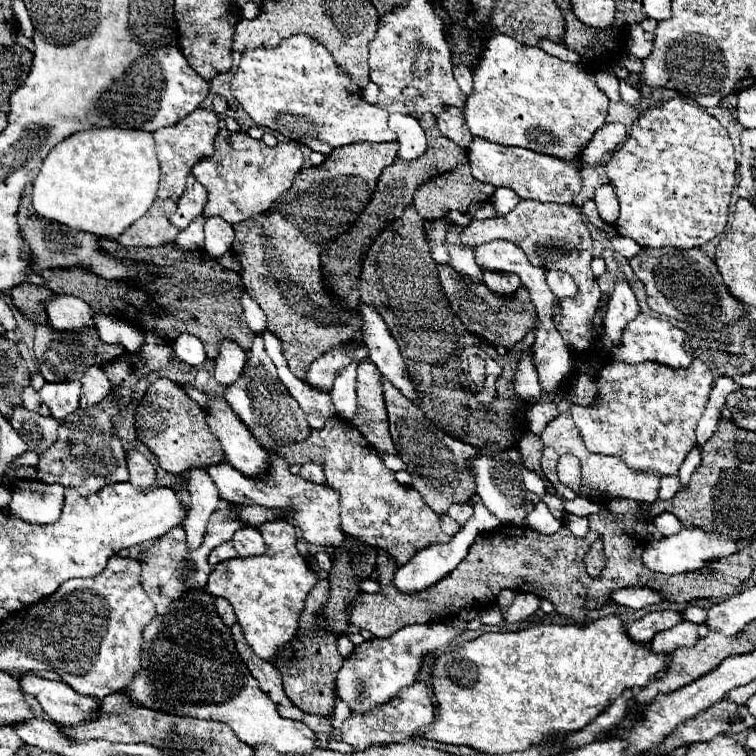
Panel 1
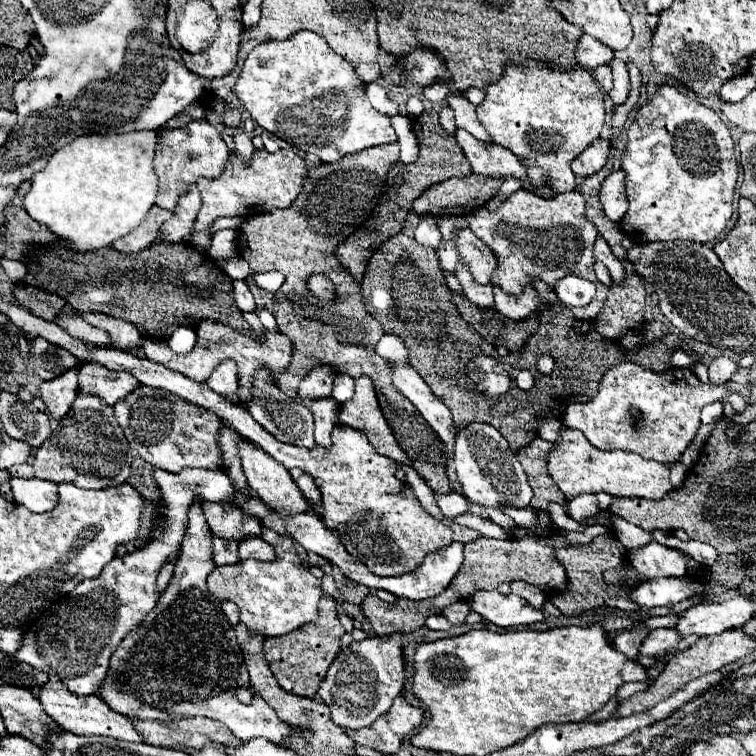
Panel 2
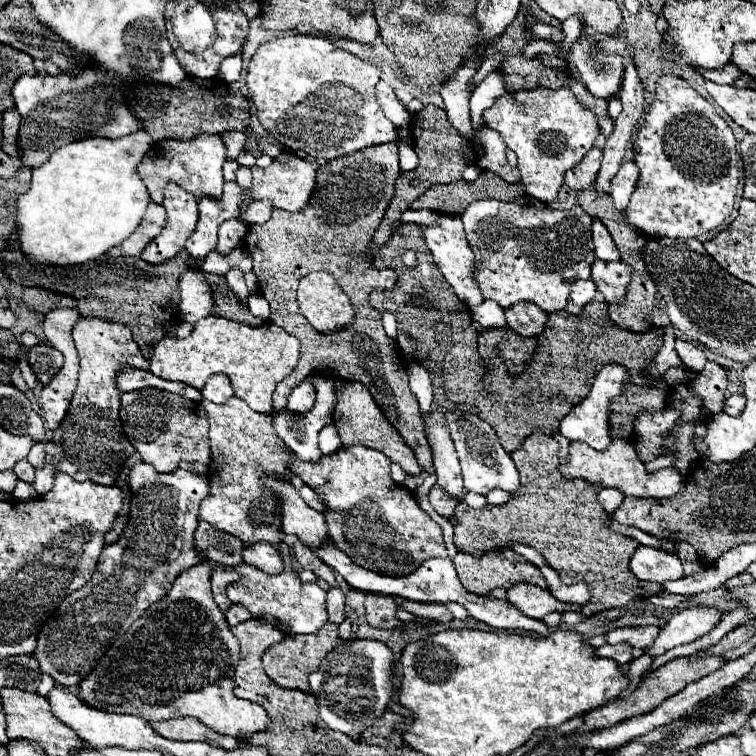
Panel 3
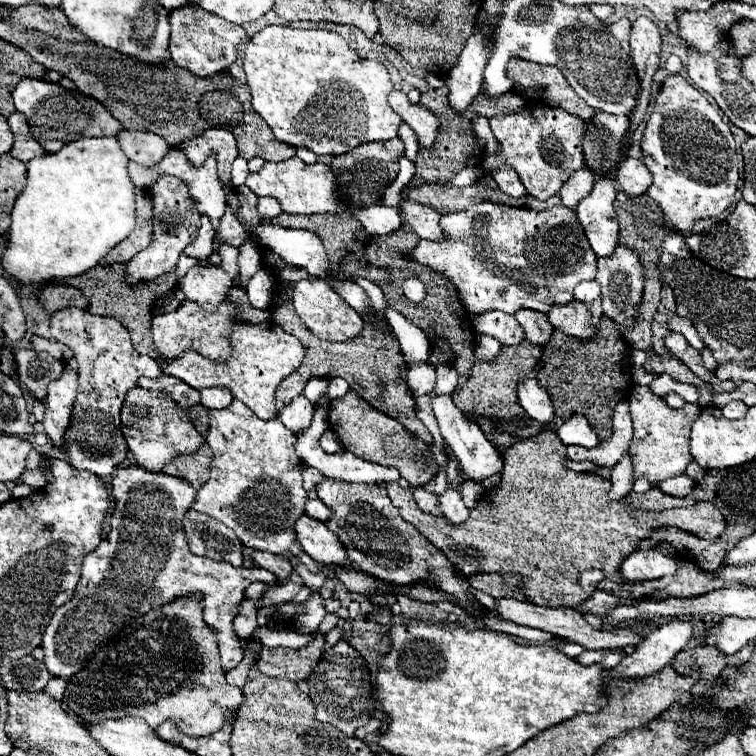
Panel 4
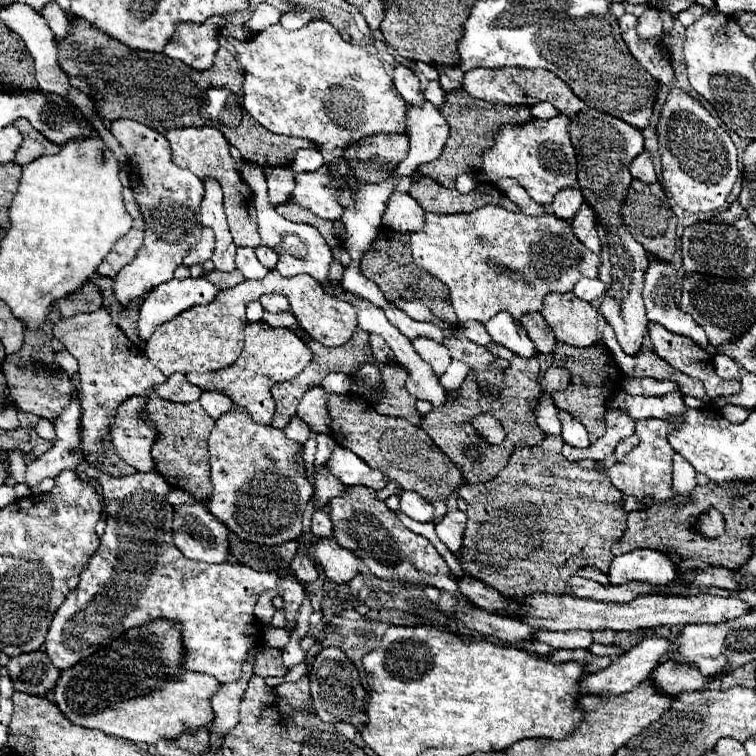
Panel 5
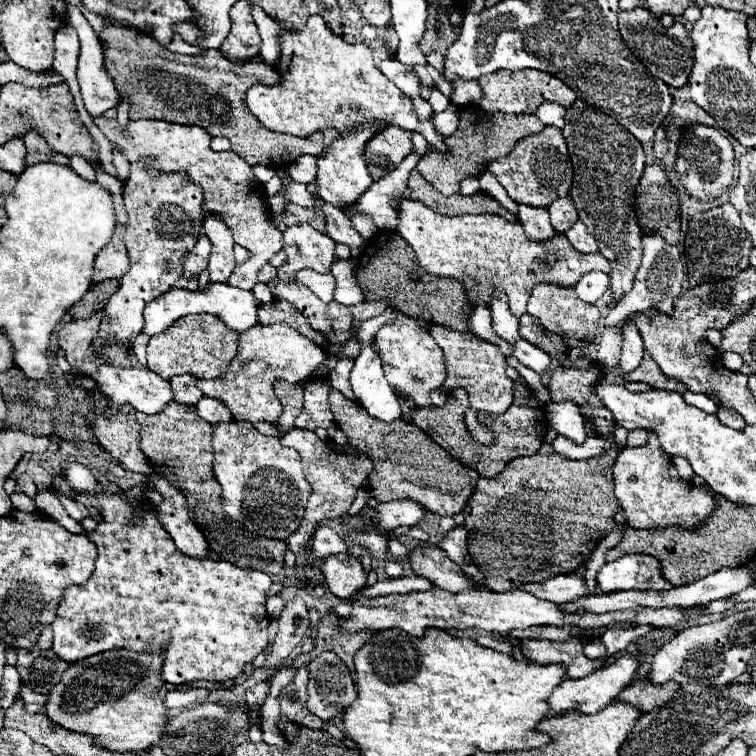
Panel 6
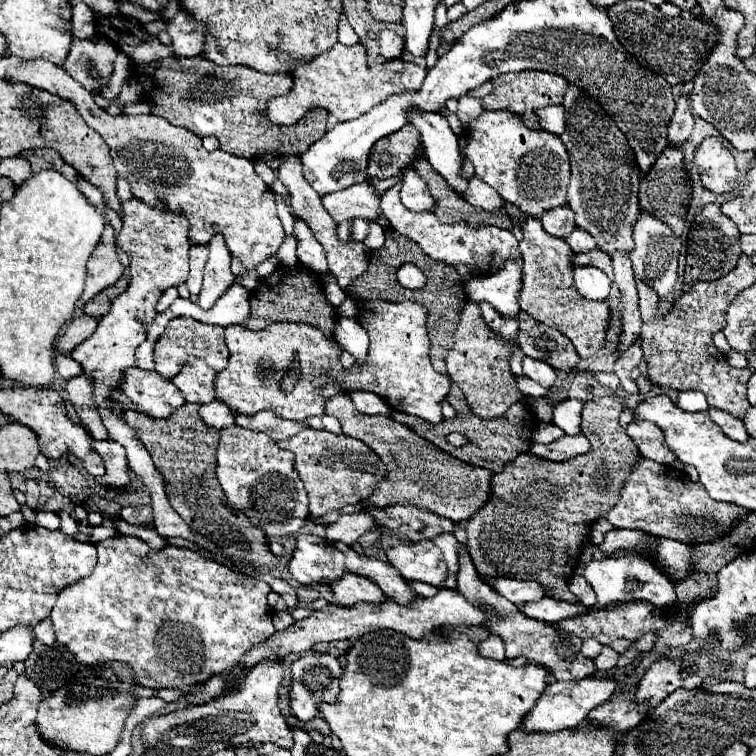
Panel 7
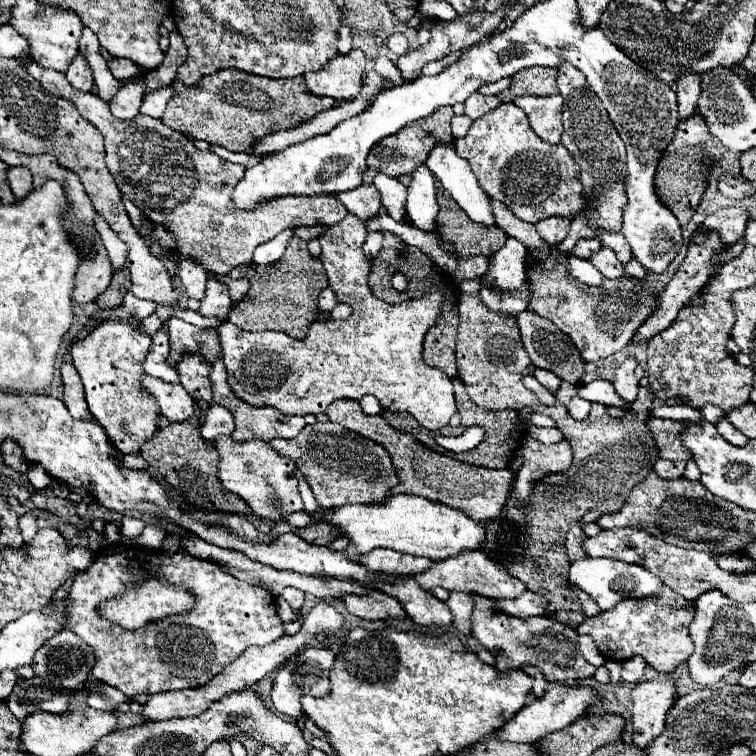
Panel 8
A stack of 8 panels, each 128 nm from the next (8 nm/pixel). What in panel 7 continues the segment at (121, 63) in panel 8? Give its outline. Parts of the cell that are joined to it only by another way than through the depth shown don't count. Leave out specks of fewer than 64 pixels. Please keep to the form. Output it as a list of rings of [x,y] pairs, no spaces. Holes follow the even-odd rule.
[[[96,34],[94,42],[74,38],[72,46],[70,46],[70,54],[64,62],[64,68],[86,90],[94,90],[100,84],[106,84],[110,80],[116,54],[118,54],[116,46],[100,34]],[[88,62],[92,62],[96,66],[96,70],[100,72],[100,76],[102,76],[100,82],[96,82],[92,76],[88,76]]]

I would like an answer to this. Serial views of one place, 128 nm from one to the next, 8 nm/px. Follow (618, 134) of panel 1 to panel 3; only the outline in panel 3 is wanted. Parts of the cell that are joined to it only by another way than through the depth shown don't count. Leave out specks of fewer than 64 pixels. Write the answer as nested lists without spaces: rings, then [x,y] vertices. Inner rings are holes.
[[[592,148],[582,162],[578,162],[578,166],[570,168],[566,174],[566,184],[572,190],[584,190],[588,186],[592,186],[596,182],[598,170],[600,170],[600,162],[602,162],[602,150],[600,148]]]

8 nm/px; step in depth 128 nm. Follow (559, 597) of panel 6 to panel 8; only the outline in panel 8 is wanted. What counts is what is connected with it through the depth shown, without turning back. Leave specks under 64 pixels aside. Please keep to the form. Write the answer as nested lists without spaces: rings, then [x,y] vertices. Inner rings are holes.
[[[462,550],[454,558],[436,560],[434,568],[429,568],[422,574],[416,574],[414,578],[418,580],[418,584],[424,590],[432,590],[434,586],[442,586],[442,588],[448,588],[448,590],[466,592],[466,594],[482,594],[482,596],[496,598],[496,600],[518,598],[520,594],[526,592],[524,582],[520,582],[518,578],[514,578],[506,570],[502,570],[498,564],[494,564],[482,550]]]

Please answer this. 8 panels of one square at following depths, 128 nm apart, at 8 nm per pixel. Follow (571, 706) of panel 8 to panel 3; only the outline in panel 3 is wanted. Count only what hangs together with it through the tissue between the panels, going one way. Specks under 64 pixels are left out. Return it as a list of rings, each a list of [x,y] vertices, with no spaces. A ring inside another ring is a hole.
[[[714,606],[684,608],[682,612],[674,614],[668,620],[668,624],[662,628],[658,640],[654,642],[654,646],[646,652],[656,658],[670,648],[676,648],[680,644],[692,642],[692,640],[708,634],[710,630],[714,630],[720,624],[720,620],[722,620],[722,612]]]

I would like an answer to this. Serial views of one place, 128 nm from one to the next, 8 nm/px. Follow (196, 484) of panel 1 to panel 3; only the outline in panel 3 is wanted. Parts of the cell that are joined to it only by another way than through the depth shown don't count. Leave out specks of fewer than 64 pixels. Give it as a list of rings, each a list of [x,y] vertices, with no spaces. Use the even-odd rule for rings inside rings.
[[[202,556],[202,562],[196,564],[196,566],[190,566],[186,568],[182,574],[178,574],[178,578],[174,580],[170,592],[160,600],[160,602],[154,602],[146,614],[142,614],[142,618],[138,618],[138,622],[134,622],[130,626],[130,630],[118,638],[104,654],[102,662],[94,668],[94,674],[90,674],[90,678],[82,680],[80,684],[80,690],[78,690],[78,696],[94,706],[94,708],[100,708],[100,710],[106,710],[106,712],[116,712],[116,714],[132,714],[132,716],[138,716],[138,718],[144,718],[148,722],[160,722],[160,720],[170,720],[170,718],[178,718],[178,716],[192,716],[192,718],[198,718],[200,722],[204,722],[206,726],[210,726],[212,730],[216,730],[218,734],[226,734],[226,736],[250,736],[250,734],[256,734],[256,732],[264,732],[270,728],[270,716],[268,712],[256,704],[256,702],[248,702],[248,700],[242,700],[242,698],[236,698],[232,688],[234,688],[234,672],[236,672],[236,666],[238,666],[238,660],[240,660],[240,642],[238,638],[230,632],[230,624],[226,622],[224,614],[220,612],[220,608],[216,606],[214,598],[212,598],[212,590],[210,590],[210,562]]]

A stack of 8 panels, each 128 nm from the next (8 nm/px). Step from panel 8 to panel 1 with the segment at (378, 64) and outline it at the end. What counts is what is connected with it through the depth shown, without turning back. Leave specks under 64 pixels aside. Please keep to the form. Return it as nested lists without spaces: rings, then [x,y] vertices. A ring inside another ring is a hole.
[[[306,34],[290,36],[276,48],[246,50],[240,56],[230,88],[236,102],[258,126],[276,130],[324,156],[336,146],[354,142],[396,140],[388,128],[388,112],[376,104],[368,104],[362,92],[336,68],[332,54]]]

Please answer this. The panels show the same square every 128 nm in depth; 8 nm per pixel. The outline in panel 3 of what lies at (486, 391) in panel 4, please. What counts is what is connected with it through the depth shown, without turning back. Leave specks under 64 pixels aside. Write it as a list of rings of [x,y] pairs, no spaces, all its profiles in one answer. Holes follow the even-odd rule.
[[[482,328],[478,332],[478,352],[482,358],[502,356],[514,364],[524,364],[530,360],[536,348],[536,338],[520,336],[510,328]]]

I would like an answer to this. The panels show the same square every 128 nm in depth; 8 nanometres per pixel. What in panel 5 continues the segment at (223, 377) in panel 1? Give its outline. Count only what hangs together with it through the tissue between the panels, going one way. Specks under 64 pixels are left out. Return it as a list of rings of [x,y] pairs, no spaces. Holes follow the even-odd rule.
[[[202,392],[200,404],[212,418],[220,418],[222,414],[226,414],[232,408],[230,396],[220,394],[220,392]]]

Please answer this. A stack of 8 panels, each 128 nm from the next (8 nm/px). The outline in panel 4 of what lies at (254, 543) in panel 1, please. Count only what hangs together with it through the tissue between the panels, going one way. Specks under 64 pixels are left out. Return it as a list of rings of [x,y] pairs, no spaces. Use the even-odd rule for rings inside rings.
[[[254,550],[252,552],[252,562],[258,568],[270,570],[278,580],[286,580],[292,572],[292,564],[278,554],[270,554],[270,552],[262,552],[262,550]]]

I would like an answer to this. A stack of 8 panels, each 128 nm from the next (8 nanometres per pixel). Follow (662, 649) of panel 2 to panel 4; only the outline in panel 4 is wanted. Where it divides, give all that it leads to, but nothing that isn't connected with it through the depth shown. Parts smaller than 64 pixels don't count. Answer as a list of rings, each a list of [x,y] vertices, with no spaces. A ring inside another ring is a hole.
[[[502,598],[498,600],[498,614],[502,614],[504,618],[510,618],[512,622],[530,626],[530,628],[540,628],[546,630],[554,636],[560,638],[568,638],[572,642],[582,644],[588,650],[600,650],[600,648],[624,648],[624,646],[638,646],[644,638],[630,630],[630,628],[612,628],[612,630],[594,630],[592,626],[588,626],[588,622],[582,618],[582,612],[578,612],[576,608],[542,608],[538,604],[532,602],[520,602],[514,598]]]

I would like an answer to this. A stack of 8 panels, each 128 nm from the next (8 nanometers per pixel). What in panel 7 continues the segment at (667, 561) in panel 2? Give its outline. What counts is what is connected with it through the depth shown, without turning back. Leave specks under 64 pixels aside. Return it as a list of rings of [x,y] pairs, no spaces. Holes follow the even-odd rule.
[[[608,556],[600,562],[592,560],[586,564],[582,576],[594,588],[600,606],[608,606],[610,602],[616,602],[616,600],[622,600],[622,602],[648,600],[660,608],[660,606],[670,606],[678,600],[676,592],[674,592],[674,584],[664,574],[658,572],[658,568],[650,562],[650,558],[640,558],[640,556],[610,558]]]

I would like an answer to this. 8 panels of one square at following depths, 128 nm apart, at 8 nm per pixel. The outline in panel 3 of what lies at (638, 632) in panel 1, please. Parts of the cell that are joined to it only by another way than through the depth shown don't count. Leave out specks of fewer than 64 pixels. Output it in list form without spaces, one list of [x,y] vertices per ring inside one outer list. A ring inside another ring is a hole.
[[[620,642],[620,644],[604,644],[596,650],[598,656],[602,658],[612,658],[618,664],[630,664],[632,662],[632,646],[628,642]]]

